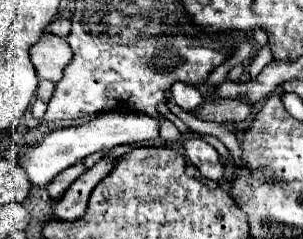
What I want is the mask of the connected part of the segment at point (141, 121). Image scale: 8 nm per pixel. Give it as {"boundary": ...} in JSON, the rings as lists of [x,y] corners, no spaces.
{"boundary":[[[105,112],[105,114],[99,114],[97,118],[93,118],[85,124],[49,132],[39,144],[35,144],[33,148],[29,148],[25,152],[23,168],[25,168],[31,184],[47,186],[59,172],[81,162],[85,156],[89,156],[97,150],[109,152],[115,146],[139,144],[139,142],[155,140],[157,136],[159,136],[159,125],[156,118],[141,114],[141,112]]]}

